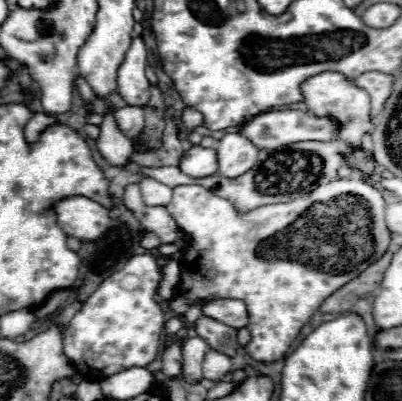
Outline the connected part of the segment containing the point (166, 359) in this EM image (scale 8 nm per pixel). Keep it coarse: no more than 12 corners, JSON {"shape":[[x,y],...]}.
{"shape":[[172,339],[162,351],[162,371],[182,373],[182,341]]}

